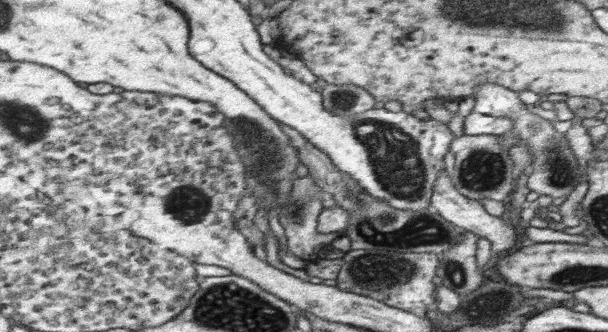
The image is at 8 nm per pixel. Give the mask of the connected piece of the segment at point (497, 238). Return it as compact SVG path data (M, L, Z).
M447 170L441 172L440 179L435 184L435 191L433 192L433 211L443 217L443 219L449 221L449 223L456 225L462 231L467 230L476 233L478 237L488 239L495 255L500 255L500 253L509 251L511 247L515 247L517 231L515 231L507 221L499 219L499 216L490 215L485 208L483 208L479 200L469 199L469 197L461 195L461 193L453 187L451 179L452 177Z

